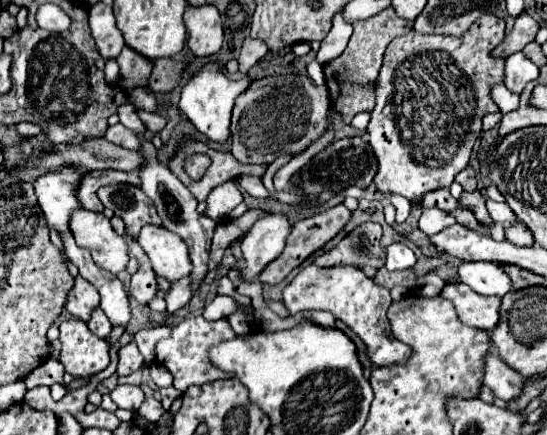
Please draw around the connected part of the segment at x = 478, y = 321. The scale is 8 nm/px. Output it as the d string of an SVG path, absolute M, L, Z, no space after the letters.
M447 283L441 291L441 297L453 303L457 317L469 327L491 331L497 325L501 305L499 297L479 295L465 283Z

